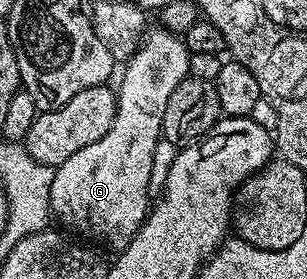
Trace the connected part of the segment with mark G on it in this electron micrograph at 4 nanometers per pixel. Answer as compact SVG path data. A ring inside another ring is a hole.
M152 27L147 30L135 55L123 66L120 89L115 90L116 114L110 131L106 131L98 143L82 147L82 151L55 166L56 174L50 183L55 220L89 237L84 238L89 242L97 241L92 243L105 245L113 251L122 250L131 243L148 218L154 147L162 140L166 103L170 103L174 87L189 76L189 56L183 40L169 29Z

